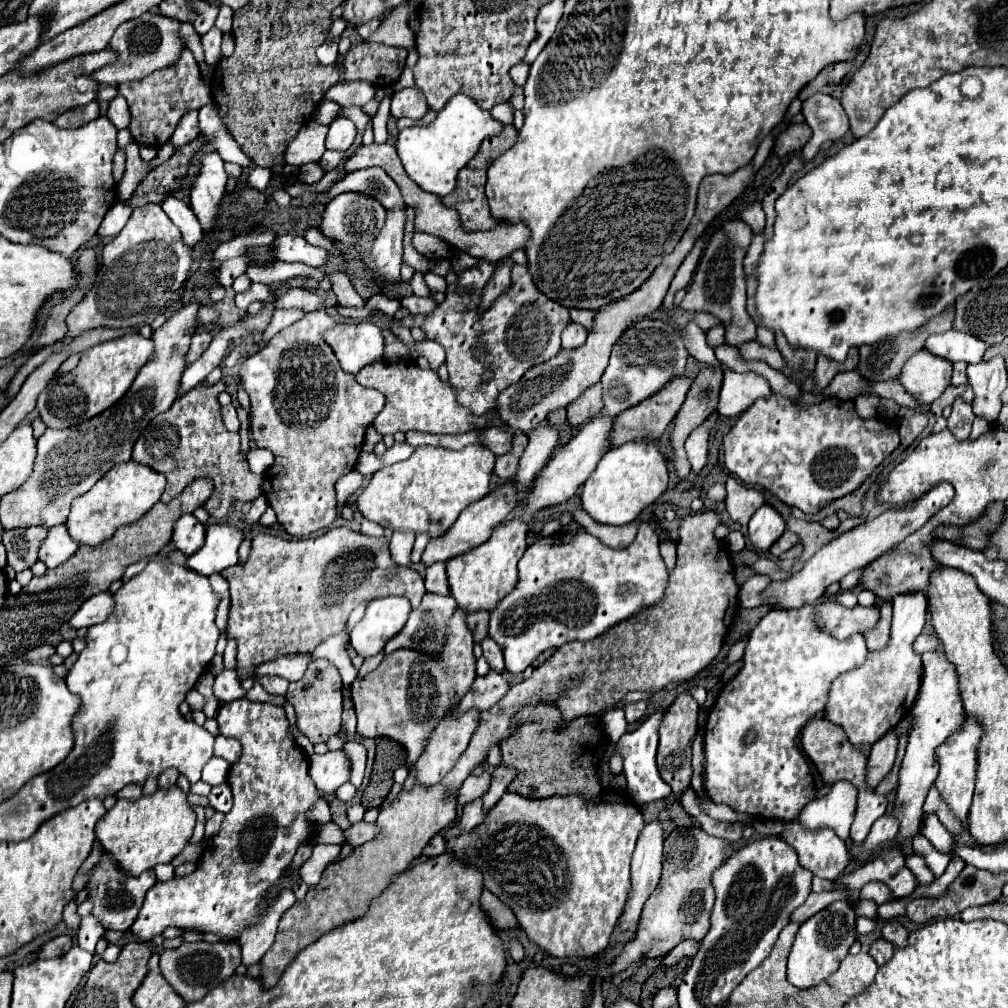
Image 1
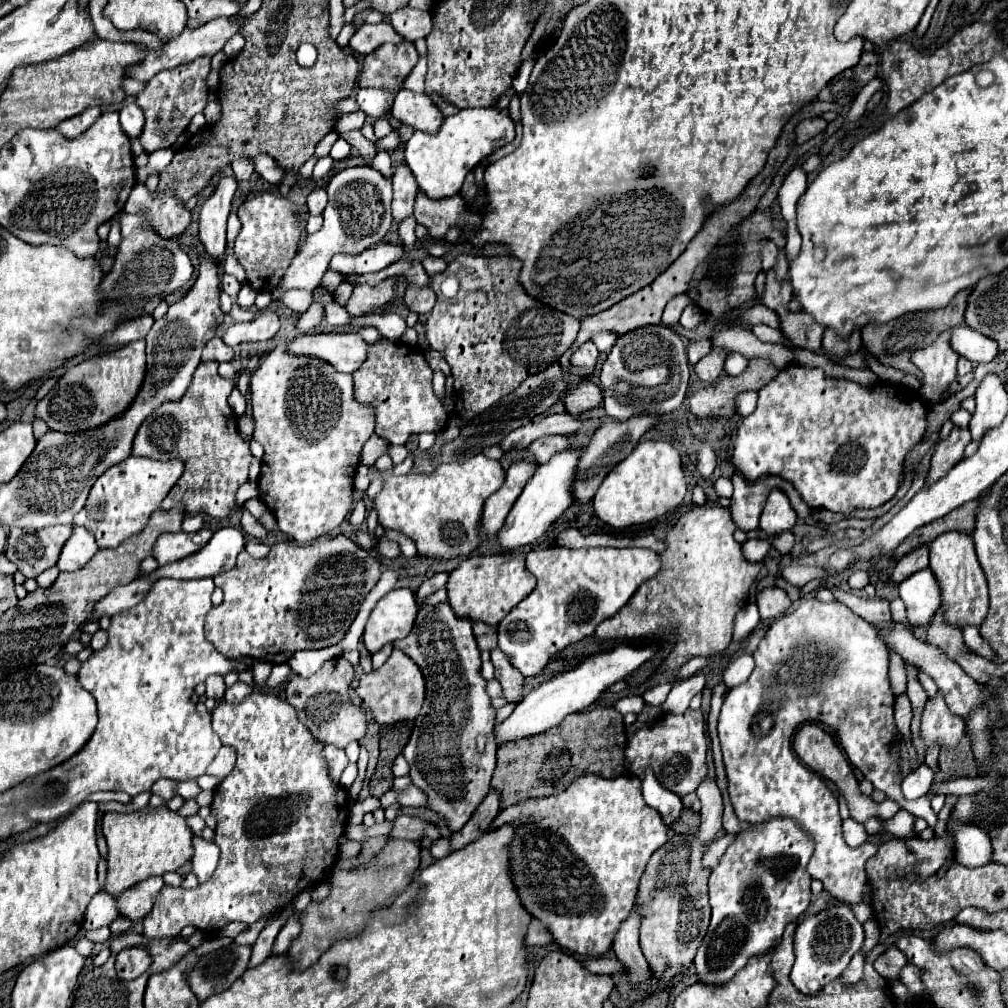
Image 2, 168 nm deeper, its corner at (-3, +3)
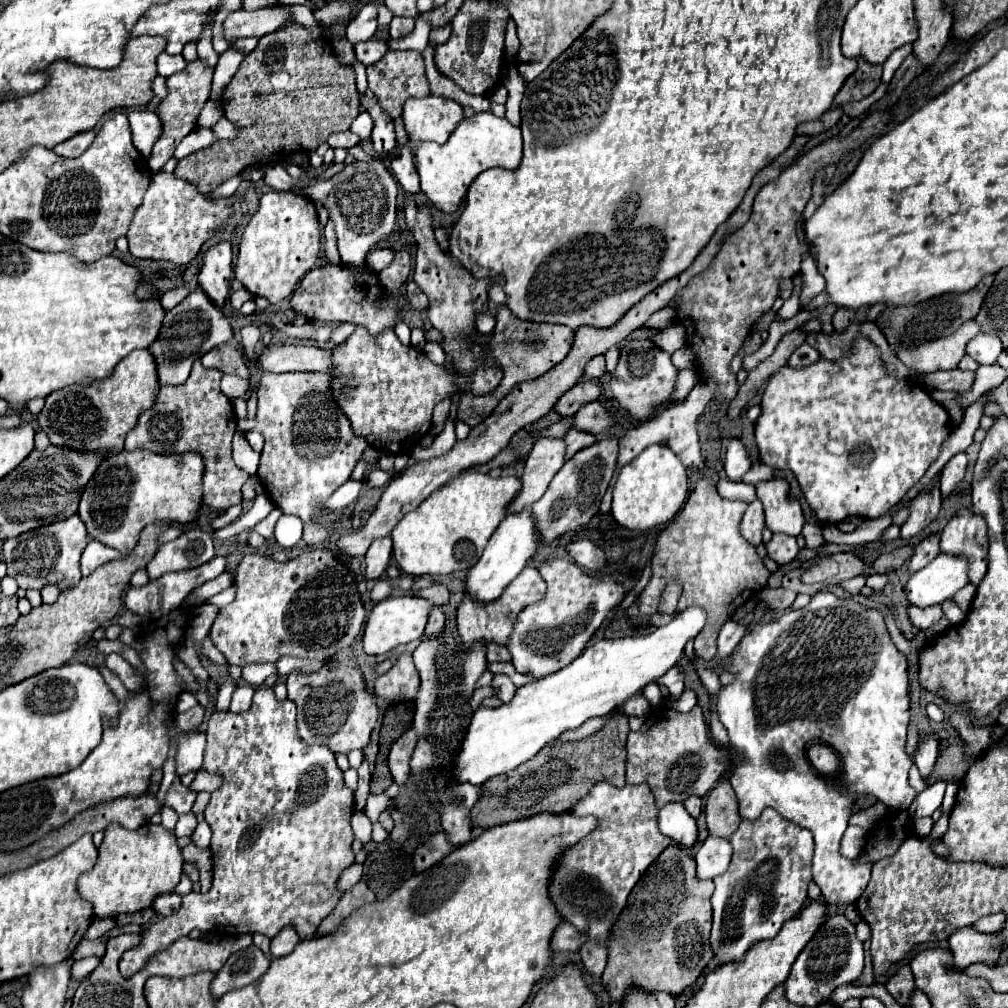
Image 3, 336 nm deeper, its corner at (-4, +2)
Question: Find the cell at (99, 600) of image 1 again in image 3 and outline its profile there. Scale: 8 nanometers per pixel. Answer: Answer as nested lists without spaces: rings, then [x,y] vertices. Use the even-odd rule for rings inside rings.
[[[216,556],[212,558],[208,564],[200,566],[200,568],[194,568],[194,570],[182,570],[182,572],[170,572],[170,574],[164,574],[162,578],[158,580],[152,580],[150,584],[142,586],[142,588],[130,588],[128,594],[126,594],[126,608],[132,610],[134,614],[140,614],[140,616],[146,616],[146,618],[162,618],[164,614],[170,614],[174,608],[180,606],[180,602],[186,600],[186,596],[200,588],[204,582],[208,580],[214,580],[216,576],[220,576],[222,572],[226,570],[226,558],[224,556]]]

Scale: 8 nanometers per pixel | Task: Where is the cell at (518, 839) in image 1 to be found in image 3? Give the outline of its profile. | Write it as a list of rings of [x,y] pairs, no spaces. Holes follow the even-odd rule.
[[[600,782],[588,792],[584,800],[580,800],[580,804],[576,804],[572,814],[592,814],[600,820],[600,826],[560,858],[550,882],[550,896],[562,918],[590,936],[590,940],[580,950],[582,964],[586,972],[596,982],[600,982],[608,960],[604,944],[610,936],[616,916],[622,912],[634,884],[660,856],[660,852],[670,846],[672,840],[658,828],[658,808],[646,784],[626,784],[624,788],[616,788]]]

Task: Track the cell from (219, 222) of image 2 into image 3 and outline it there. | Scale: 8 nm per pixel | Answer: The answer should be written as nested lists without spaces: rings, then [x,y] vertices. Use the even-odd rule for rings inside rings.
[[[220,242],[210,248],[204,256],[202,270],[198,274],[198,286],[204,288],[204,294],[222,308],[230,294],[232,280],[232,248],[228,242]]]

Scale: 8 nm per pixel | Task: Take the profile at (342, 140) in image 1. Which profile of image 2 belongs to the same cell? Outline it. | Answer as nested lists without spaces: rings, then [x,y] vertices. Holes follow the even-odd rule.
[[[339,137],[339,139],[335,141],[335,145],[331,147],[331,153],[329,153],[329,155],[331,155],[335,161],[341,161],[341,159],[347,159],[349,153],[351,153],[351,145],[349,145],[347,141],[343,141],[343,137]]]

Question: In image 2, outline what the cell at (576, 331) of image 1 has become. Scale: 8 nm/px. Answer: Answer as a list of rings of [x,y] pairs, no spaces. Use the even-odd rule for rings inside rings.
[[[587,341],[577,351],[573,351],[571,365],[573,367],[585,367],[585,369],[579,369],[581,375],[591,375],[595,371],[597,359],[599,359],[599,351],[597,351],[595,343],[593,341]]]

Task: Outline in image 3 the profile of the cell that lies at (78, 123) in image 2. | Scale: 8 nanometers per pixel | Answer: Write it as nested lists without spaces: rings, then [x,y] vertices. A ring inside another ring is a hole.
[[[94,132],[76,134],[76,136],[72,136],[70,140],[58,144],[58,146],[54,148],[54,152],[56,152],[58,156],[64,156],[64,158],[76,158],[76,156],[80,156],[80,154],[92,144],[92,140],[94,140]]]

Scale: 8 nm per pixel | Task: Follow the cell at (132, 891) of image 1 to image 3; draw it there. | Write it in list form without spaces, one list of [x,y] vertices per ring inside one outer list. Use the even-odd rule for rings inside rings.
[[[168,894],[168,896],[158,896],[152,908],[154,908],[160,916],[170,916],[170,914],[178,912],[180,906],[182,906],[182,896],[180,896],[180,894]]]

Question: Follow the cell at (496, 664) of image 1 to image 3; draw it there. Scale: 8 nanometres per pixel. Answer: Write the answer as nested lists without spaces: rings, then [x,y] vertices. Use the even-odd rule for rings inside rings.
[[[494,674],[492,690],[494,690],[496,698],[500,698],[502,702],[508,702],[508,700],[512,700],[512,696],[516,692],[516,686],[512,684],[512,680],[506,674]]]

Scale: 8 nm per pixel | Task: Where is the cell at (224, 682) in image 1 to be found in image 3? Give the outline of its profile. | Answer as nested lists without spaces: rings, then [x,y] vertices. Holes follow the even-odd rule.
[[[248,684],[238,686],[238,688],[234,690],[234,694],[232,694],[230,710],[232,710],[234,714],[248,710],[248,708],[250,708],[250,704],[252,704],[252,694],[254,694],[254,688],[252,688],[252,686],[248,686]]]

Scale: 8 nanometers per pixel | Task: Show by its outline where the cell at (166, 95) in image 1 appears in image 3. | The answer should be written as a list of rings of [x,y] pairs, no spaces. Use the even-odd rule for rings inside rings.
[[[200,60],[190,62],[182,72],[176,72],[166,80],[168,96],[156,108],[156,112],[164,120],[164,136],[154,144],[152,154],[148,158],[148,168],[152,172],[160,172],[164,168],[164,164],[174,156],[174,150],[182,142],[182,138],[188,136],[196,128],[200,110],[202,110],[202,106],[206,104],[206,100],[210,96],[210,84],[212,84],[212,70]]]

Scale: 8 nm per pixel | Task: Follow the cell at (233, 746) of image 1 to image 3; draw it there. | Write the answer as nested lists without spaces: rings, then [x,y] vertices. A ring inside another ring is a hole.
[[[198,770],[198,778],[190,784],[192,792],[214,792],[220,786],[220,776],[212,776],[204,770]]]

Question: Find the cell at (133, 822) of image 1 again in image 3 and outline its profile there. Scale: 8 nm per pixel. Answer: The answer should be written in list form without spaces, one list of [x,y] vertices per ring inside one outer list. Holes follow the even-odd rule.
[[[110,824],[98,848],[94,868],[78,878],[78,894],[92,904],[96,918],[134,914],[150,908],[158,896],[174,892],[182,876],[182,864],[184,860],[176,836],[164,830],[162,824],[144,824],[144,828],[138,830]]]

